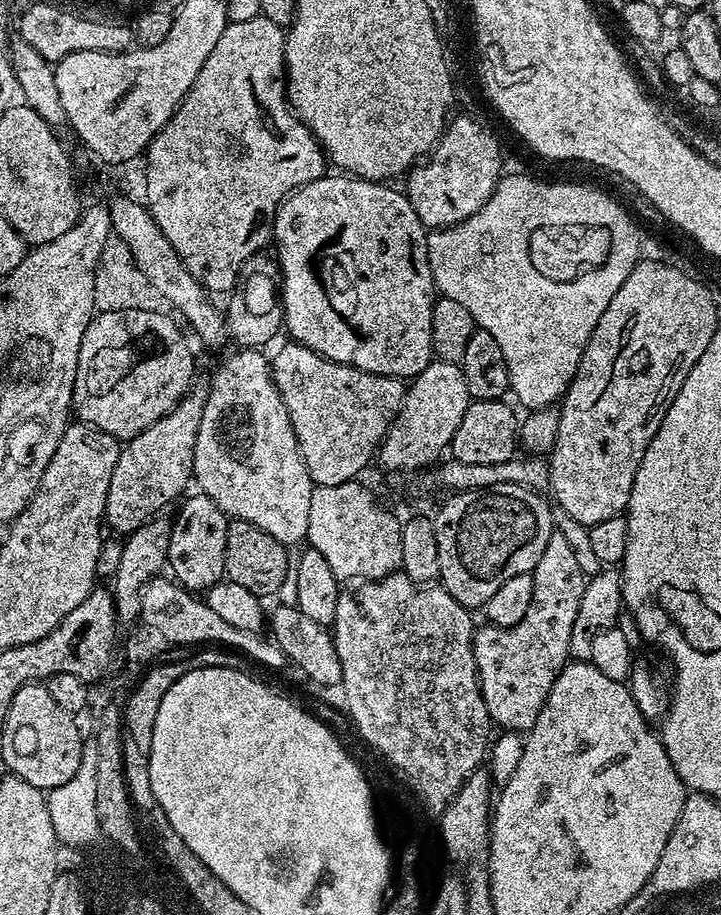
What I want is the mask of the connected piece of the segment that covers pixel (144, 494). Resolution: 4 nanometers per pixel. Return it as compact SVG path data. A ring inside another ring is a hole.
M195 377L191 387L183 398L176 404L174 410L167 412L158 422L154 422L142 434L127 441L115 463L114 473L110 478L110 488L107 491L107 504L104 507L105 523L113 527L115 533L127 534L137 529L138 526L151 520L153 516L161 513L172 500L176 499L180 492L191 483L193 470L194 446L197 445L198 428L202 422L202 413L206 406L206 398L209 396L210 382L207 377Z

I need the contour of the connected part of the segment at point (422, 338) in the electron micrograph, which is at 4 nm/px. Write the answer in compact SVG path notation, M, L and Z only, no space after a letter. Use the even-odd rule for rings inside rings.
M325 174L319 176L317 180L311 180L308 184L303 184L302 187L297 188L295 192L291 192L287 198L283 200L280 207L275 209L272 220L272 236L276 239L276 253L274 259L278 265L278 300L282 305L282 324L295 343L306 346L310 350L314 350L319 356L324 356L328 360L333 360L339 364L349 364L358 370L366 370L370 374L378 374L379 376L395 376L397 378L415 378L419 372L426 370L426 366L432 363L434 357L432 354L432 343L430 342L430 318L432 317L432 305L434 303L434 285L432 283L432 271L430 270L430 262L428 261L428 237L423 222L418 218L418 214L414 214L414 206L410 206L407 195L403 191L400 192L396 188L391 188L393 185L388 182L377 182L374 180L362 180L359 176L351 174L336 174L340 176L331 176Z

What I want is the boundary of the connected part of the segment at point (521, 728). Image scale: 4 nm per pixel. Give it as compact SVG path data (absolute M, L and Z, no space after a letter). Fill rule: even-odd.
M560 530L553 531L550 542L546 542L534 579L536 593L518 626L497 628L485 623L472 634L472 653L488 717L497 729L517 734L531 732L558 674L570 660L570 630L574 630L574 618L578 618L586 572L580 569L571 542Z

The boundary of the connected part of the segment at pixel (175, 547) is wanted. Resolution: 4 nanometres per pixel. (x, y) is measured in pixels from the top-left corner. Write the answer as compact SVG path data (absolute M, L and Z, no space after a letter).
M195 494L180 508L180 513L175 513L170 534L170 546L168 547L167 567L172 568L171 575L177 584L187 588L193 593L200 594L212 588L215 584L225 579L224 555L226 554L226 530L228 529L229 517L217 506L213 500L203 494Z

